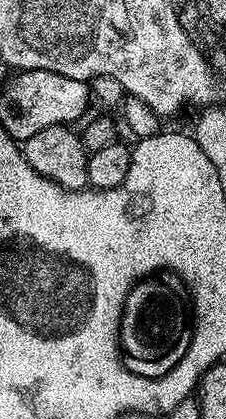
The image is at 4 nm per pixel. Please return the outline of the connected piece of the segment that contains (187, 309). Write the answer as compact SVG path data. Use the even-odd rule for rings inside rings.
M159 263L159 267L151 267L151 271L143 271L143 275L135 275L131 279L131 287L123 291L123 303L119 303L121 321L117 325L117 350L115 363L126 375L135 379L143 379L146 383L159 383L167 379L183 359L187 359L187 351L191 351L191 343L195 343L195 331L199 327L199 307L195 303L195 287L187 283L187 275L179 271L179 267L171 267L171 263Z

